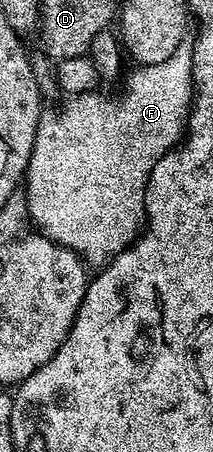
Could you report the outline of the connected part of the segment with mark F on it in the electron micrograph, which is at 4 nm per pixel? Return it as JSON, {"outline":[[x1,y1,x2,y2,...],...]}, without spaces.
{"outline":[[181,45,164,63,154,64,153,66,137,65,135,69,136,71,129,76,128,83,124,86,124,98,107,98,106,95,100,94,101,92,77,94,64,100,68,102,62,103,60,110,54,111,53,114,48,114,48,112,41,113,40,123,34,136,34,148,30,152,28,168,24,171,22,179,22,193,24,199,28,201,28,217,31,225,36,225,33,227,43,234,45,238,55,242,56,245,69,246,75,254,79,254,85,263,88,264,93,264,92,262,100,262,99,264,107,263,136,241,138,235,146,226,144,189,148,183,150,172,162,155,167,154,169,150,175,150,180,145,186,134,188,116,192,109,194,97,191,45]]}

